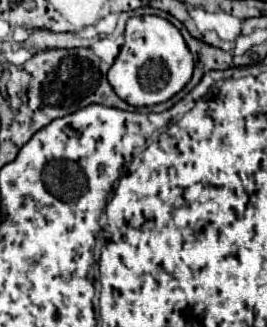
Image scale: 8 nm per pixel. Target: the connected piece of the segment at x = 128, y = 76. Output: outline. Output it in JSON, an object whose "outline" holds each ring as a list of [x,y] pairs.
{"outline":[[[142,16],[126,22],[124,44],[108,70],[108,82],[124,102],[132,106],[154,106],[178,94],[190,82],[192,70],[192,54],[178,28],[164,18]]]}

